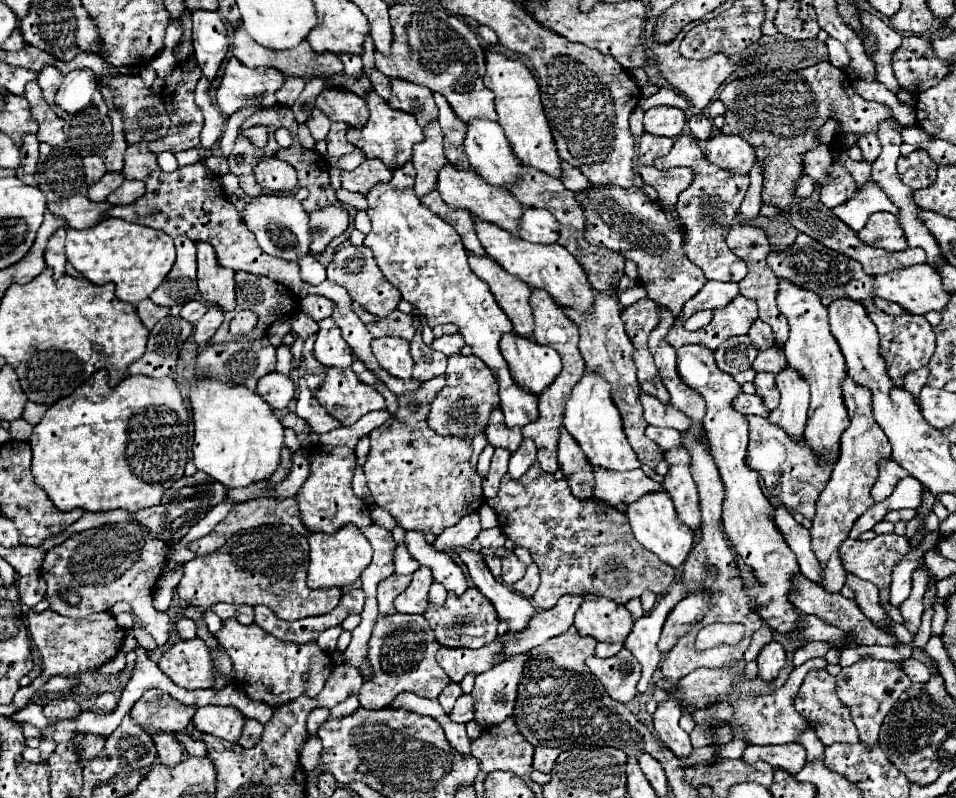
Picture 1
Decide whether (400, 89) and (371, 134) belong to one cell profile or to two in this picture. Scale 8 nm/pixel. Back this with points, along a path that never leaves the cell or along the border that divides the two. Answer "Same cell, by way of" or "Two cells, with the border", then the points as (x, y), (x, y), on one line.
Two cells, with the border (389, 102), (395, 110), (400, 110), (400, 113), (415, 116), (419, 126), (422, 126), (424, 129)

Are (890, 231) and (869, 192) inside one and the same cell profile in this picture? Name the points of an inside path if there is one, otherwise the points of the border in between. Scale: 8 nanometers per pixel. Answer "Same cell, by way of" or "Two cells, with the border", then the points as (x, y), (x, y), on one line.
Two cells, with the border (857, 233), (859, 230), (862, 230), (865, 227), (865, 224), (867, 224), (869, 218), (873, 214), (879, 212), (890, 212), (897, 215)

